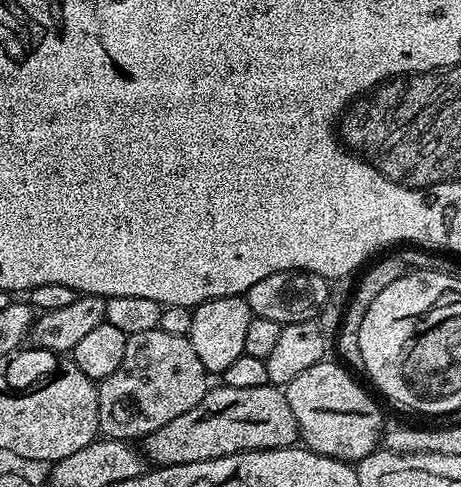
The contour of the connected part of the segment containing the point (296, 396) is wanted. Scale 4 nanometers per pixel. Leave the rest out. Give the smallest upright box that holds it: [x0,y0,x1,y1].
[283,358,386,462]

